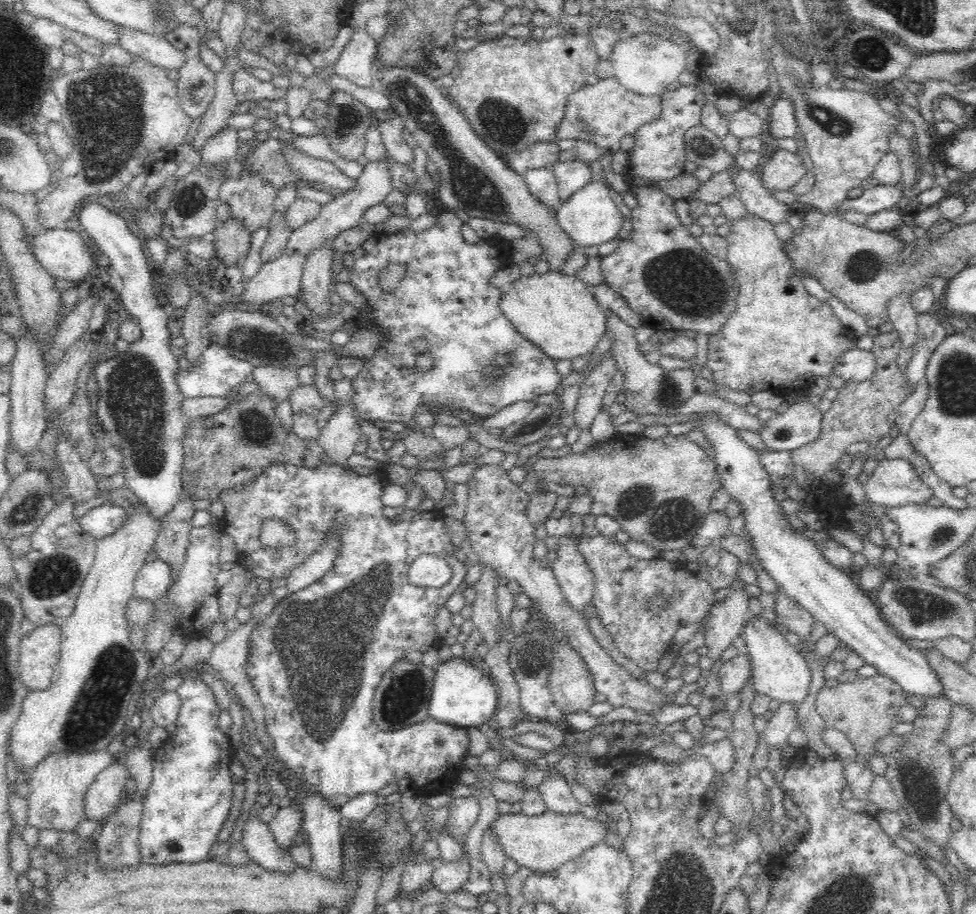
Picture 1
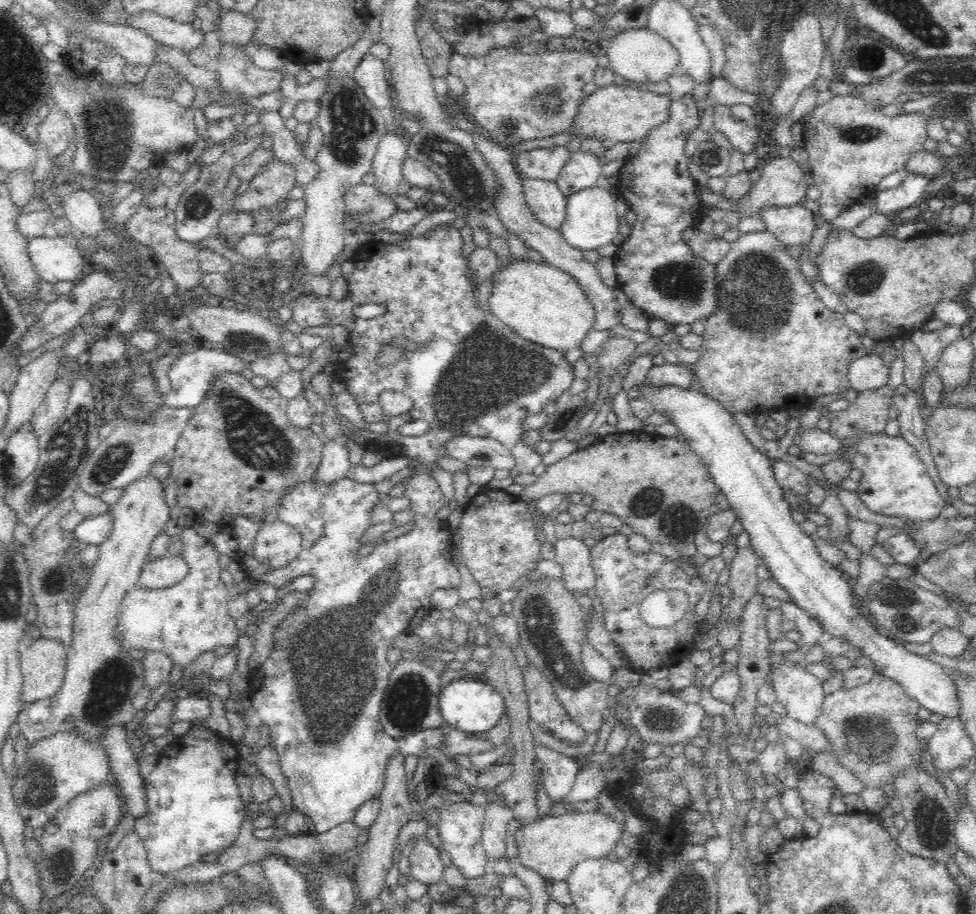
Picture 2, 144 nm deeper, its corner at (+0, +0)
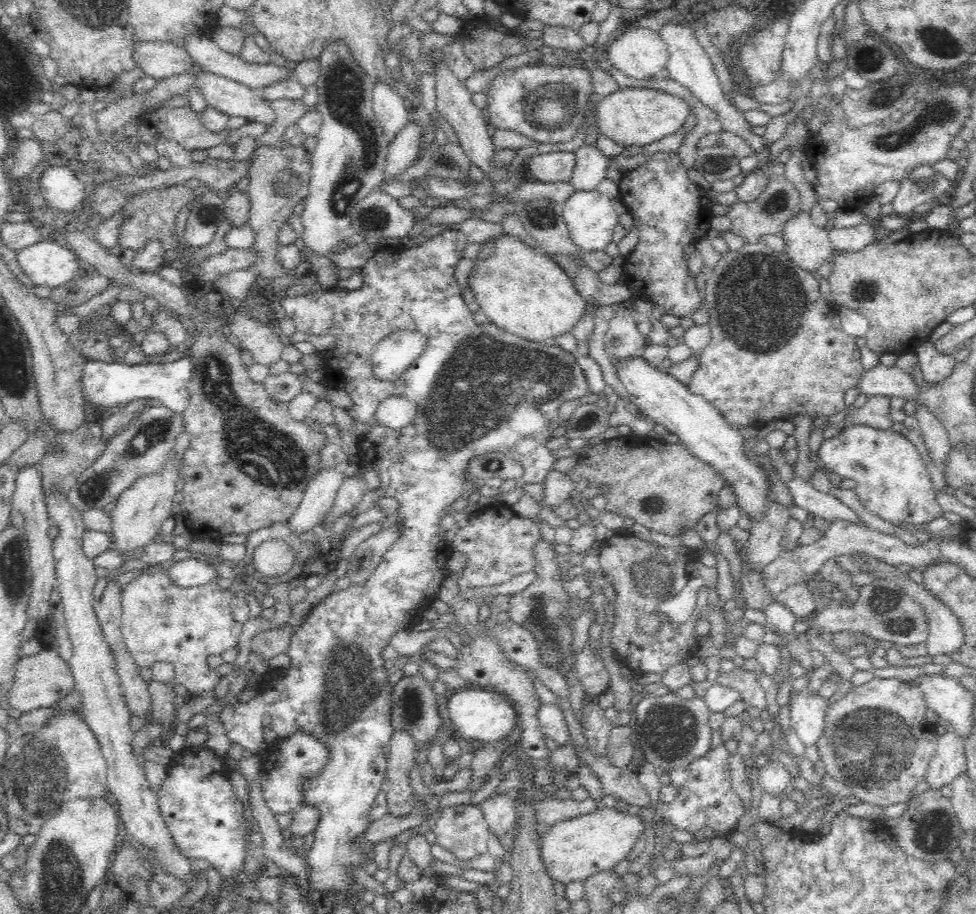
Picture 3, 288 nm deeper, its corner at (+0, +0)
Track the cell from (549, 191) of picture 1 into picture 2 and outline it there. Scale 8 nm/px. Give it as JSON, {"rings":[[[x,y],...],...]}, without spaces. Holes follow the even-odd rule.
{"rings":[[[522,178],[522,188],[530,212],[534,212],[544,226],[562,232],[568,198],[562,194],[560,186],[552,180]]]}

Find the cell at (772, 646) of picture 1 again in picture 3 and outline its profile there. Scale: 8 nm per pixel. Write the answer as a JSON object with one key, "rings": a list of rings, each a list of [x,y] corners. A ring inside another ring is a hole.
{"rings":[[[806,688],[800,696],[792,698],[790,692],[790,702],[792,706],[792,720],[790,720],[790,730],[796,732],[800,742],[806,748],[818,748],[818,742],[822,738],[822,728],[824,728],[824,712],[828,708],[826,698],[810,696],[810,690]]]}

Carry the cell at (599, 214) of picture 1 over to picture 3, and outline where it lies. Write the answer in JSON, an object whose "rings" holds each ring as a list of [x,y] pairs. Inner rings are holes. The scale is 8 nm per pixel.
{"rings":[[[598,190],[574,192],[564,204],[564,220],[568,226],[570,240],[580,248],[582,254],[604,250],[612,242],[614,228],[620,224],[620,216],[616,216],[610,200],[604,194],[600,194]]]}

